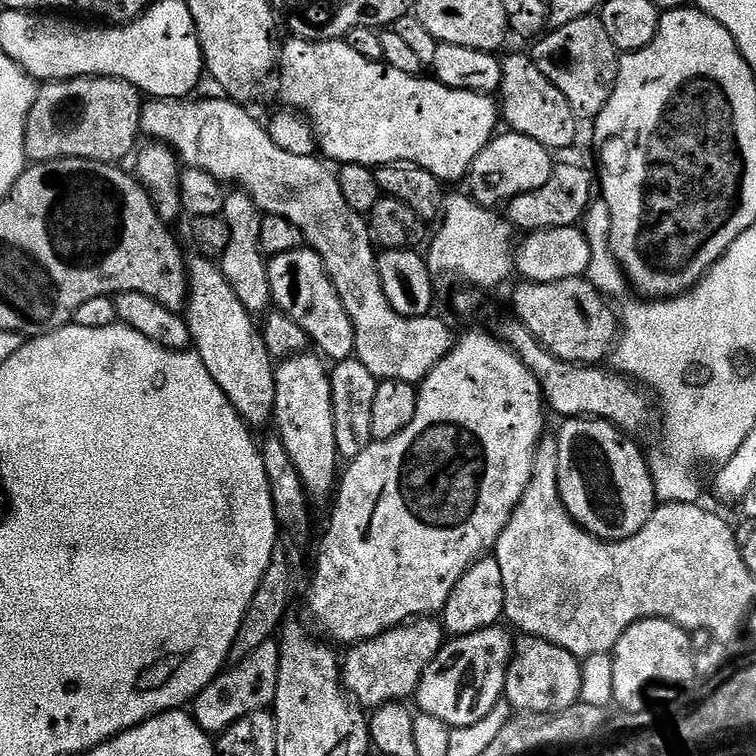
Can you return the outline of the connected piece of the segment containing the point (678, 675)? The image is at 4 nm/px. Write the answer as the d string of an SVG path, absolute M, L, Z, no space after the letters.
M661 616L634 622L624 631L622 638L618 638L610 655L614 670L613 701L620 706L632 707L636 705L643 682L656 677L684 680L692 673L691 663L695 659L689 629L678 626L672 620L664 620Z

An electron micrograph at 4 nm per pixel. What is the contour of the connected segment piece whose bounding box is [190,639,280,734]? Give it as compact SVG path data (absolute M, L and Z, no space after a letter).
M275 639L262 642L258 650L254 650L244 660L233 663L219 676L215 676L210 686L206 686L206 690L199 692L196 699L191 701L190 711L195 716L198 726L203 732L219 734L246 714L262 712L275 705L279 669L279 643Z

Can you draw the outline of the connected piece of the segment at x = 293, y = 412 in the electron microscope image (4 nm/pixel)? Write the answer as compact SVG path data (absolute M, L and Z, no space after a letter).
M301 354L275 365L274 425L286 454L290 454L309 497L324 500L333 495L338 484L338 457L334 442L332 378L319 355Z

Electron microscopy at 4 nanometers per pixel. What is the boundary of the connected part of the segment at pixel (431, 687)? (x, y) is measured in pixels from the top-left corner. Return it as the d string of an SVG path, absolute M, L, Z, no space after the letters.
M493 626L483 632L466 634L463 638L452 638L447 641L439 655L433 658L432 664L426 666L424 683L414 697L415 703L424 704L423 715L442 718L442 722L446 722L451 729L469 728L482 718L486 718L486 714L494 710L496 704L501 703L514 643L513 637L508 637L502 629L503 627Z

